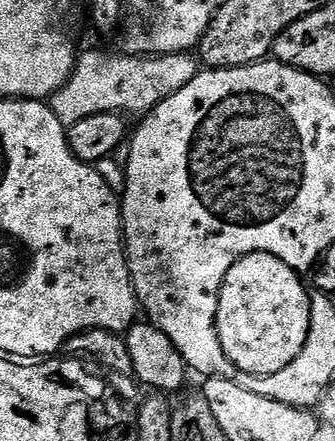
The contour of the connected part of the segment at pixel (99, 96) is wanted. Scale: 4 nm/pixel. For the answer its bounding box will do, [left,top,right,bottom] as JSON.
[51,50,199,126]

